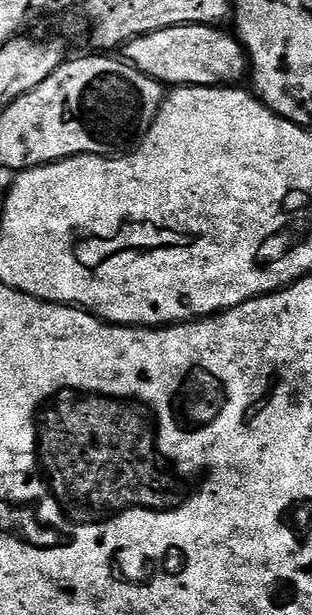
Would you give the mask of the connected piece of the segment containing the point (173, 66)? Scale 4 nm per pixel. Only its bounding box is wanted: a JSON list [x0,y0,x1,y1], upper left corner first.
[123,25,247,87]

